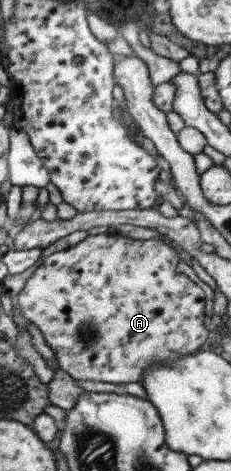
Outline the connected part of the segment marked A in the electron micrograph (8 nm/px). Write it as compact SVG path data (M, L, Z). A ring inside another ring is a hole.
M105 233L87 235L83 240L66 249L56 251L46 256L27 280L17 294L17 304L20 314L42 334L47 346L54 350L54 358L58 368L65 371L73 380L92 380L93 382L106 382L121 384L139 382L143 371L155 361L166 363L169 359L178 359L199 350L207 338L207 330L203 325L205 315L205 294L183 274L175 272L179 257L171 247L159 239L129 240L124 236L105 236Z

